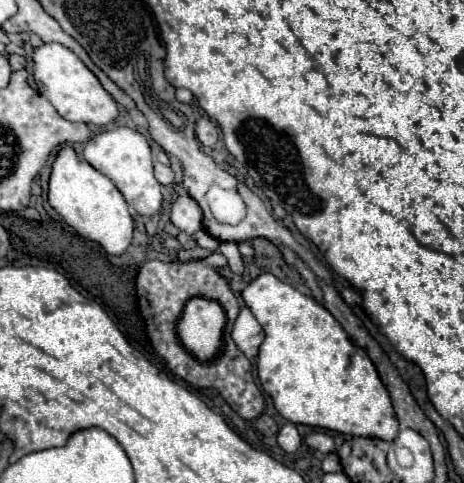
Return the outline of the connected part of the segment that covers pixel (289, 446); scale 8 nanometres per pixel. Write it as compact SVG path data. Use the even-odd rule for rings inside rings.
M287 422L279 434L277 434L277 440L279 440L279 446L285 450L285 452L297 452L297 448L301 446L301 436L295 428L295 424Z

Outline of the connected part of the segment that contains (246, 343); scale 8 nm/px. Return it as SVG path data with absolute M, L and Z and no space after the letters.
M247 306L241 308L237 320L235 320L235 326L233 326L233 332L231 332L237 348L247 356L247 358L255 358L257 352L259 352L259 346L265 338L263 334L263 328L259 326L257 318L251 314L251 310Z

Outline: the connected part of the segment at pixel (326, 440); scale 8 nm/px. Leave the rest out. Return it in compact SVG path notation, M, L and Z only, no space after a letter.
M313 430L313 432L309 432L309 434L305 436L305 444L307 444L309 448L315 448L315 450L325 452L325 454L335 452L333 438L331 438L327 432L321 432L321 430Z

